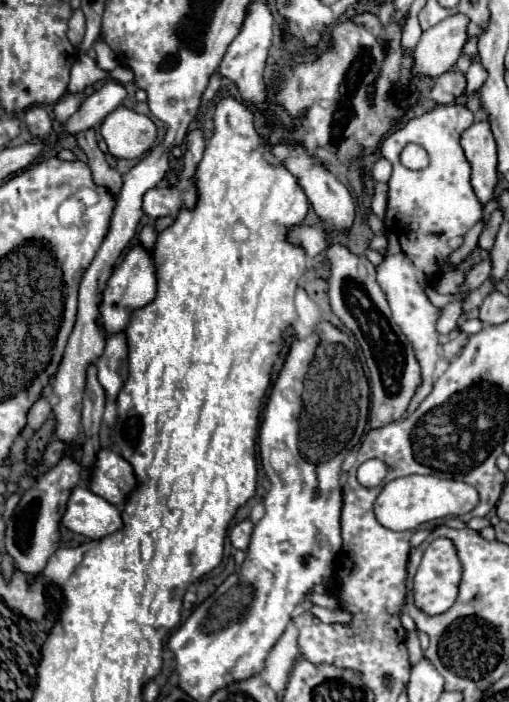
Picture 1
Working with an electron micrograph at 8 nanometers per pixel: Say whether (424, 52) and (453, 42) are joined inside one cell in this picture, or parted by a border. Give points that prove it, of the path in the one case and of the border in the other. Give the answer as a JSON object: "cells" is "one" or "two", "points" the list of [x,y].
{"cells":"one","points":[[448,53]]}

